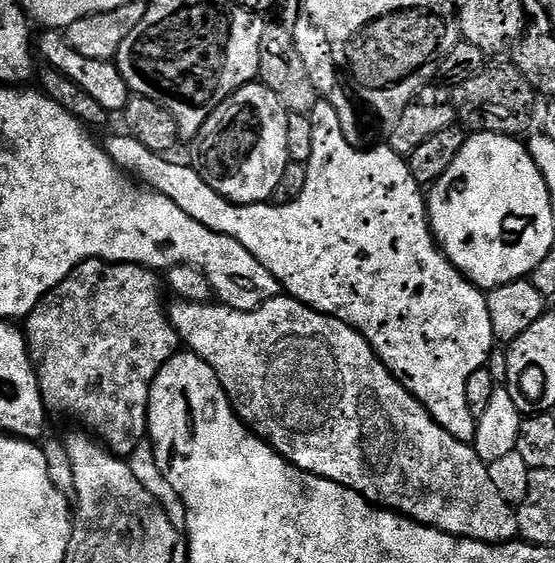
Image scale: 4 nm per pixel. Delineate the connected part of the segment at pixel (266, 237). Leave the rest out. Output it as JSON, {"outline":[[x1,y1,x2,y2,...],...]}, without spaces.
{"outline":[[317,99,316,104,312,107,310,119,314,126,314,154,310,154,306,165,308,169,306,190,302,190,302,194,297,200,289,204,273,204,271,202,262,204,231,204,226,198,222,198,222,194,218,194,201,178,195,167,188,165,187,168,184,164,175,164,174,161,168,160,172,158,167,155,152,152,146,146,142,146,142,142,138,142,136,137,131,134,110,137,108,144,106,143,106,151,117,168,131,174,133,177,141,176,148,183,145,185,151,191,158,196,170,198,174,202,174,206,178,206,178,210,183,210,185,214,190,214,190,218,194,218,194,222,202,222,202,226,206,226,215,232,226,234,230,238,234,238,234,242,246,246,246,250,250,250,250,254,254,254,254,258,258,258,258,262,262,262,262,266,266,266,266,270,270,270,270,274,274,274,274,278,280,283,281,289,291,296,292,299,300,300,308,308,321,312,324,316,338,318,342,322,349,324,354,330,358,330,364,335,366,342,370,342,370,346,376,351,381,362,391,370,393,376,399,380,408,393,427,410,429,416,434,418,434,422,438,422,438,426,442,426,462,443,472,444,476,438,477,417,472,416,470,414,470,406,466,406,466,378,470,378,470,374,474,374,474,370,487,365,488,356,494,347,488,297,472,281,465,278,449,262,448,257,440,251,440,246,436,243,436,237,432,234,432,226,428,223,428,205,425,193,422,191,420,183,414,178,414,174,410,174,407,159,396,153,393,148,387,146,372,148,369,152,363,152,363,147,349,142,344,136,338,114,329,100]]}

